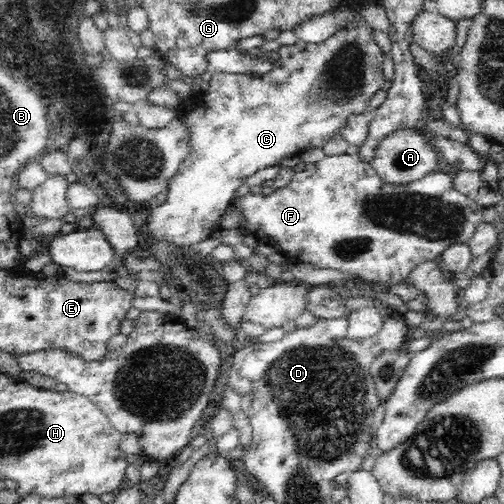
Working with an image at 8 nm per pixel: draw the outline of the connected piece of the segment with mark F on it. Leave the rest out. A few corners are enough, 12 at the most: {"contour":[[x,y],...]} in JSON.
{"contour":[[359,154],[236,199],[289,262],[372,285],[468,242],[448,173],[384,182]]}

